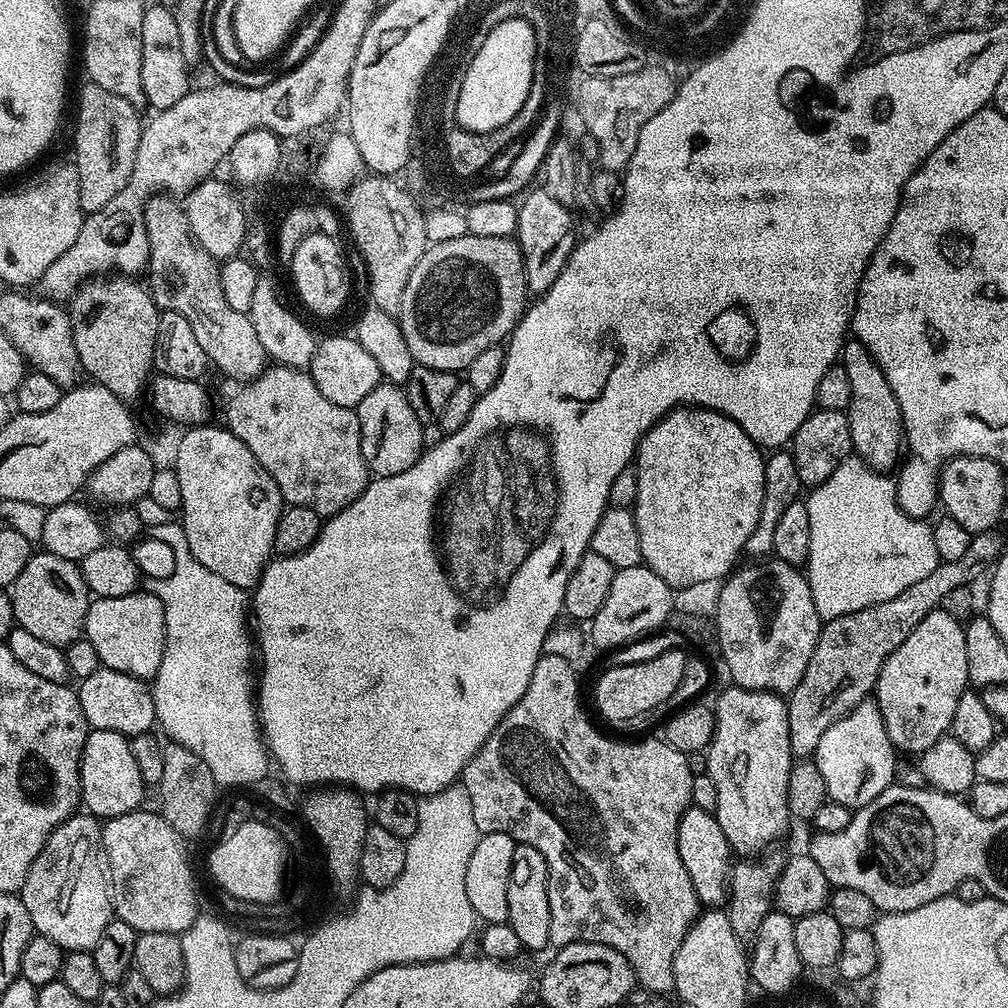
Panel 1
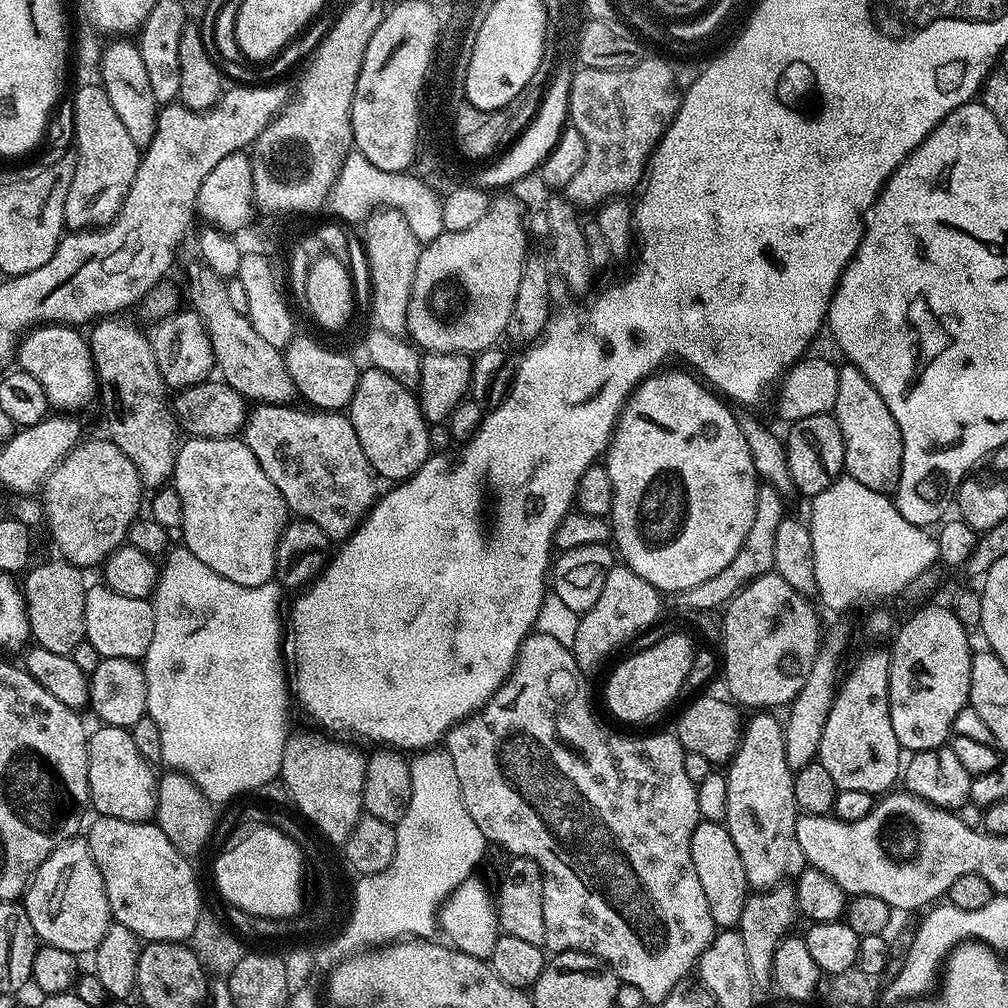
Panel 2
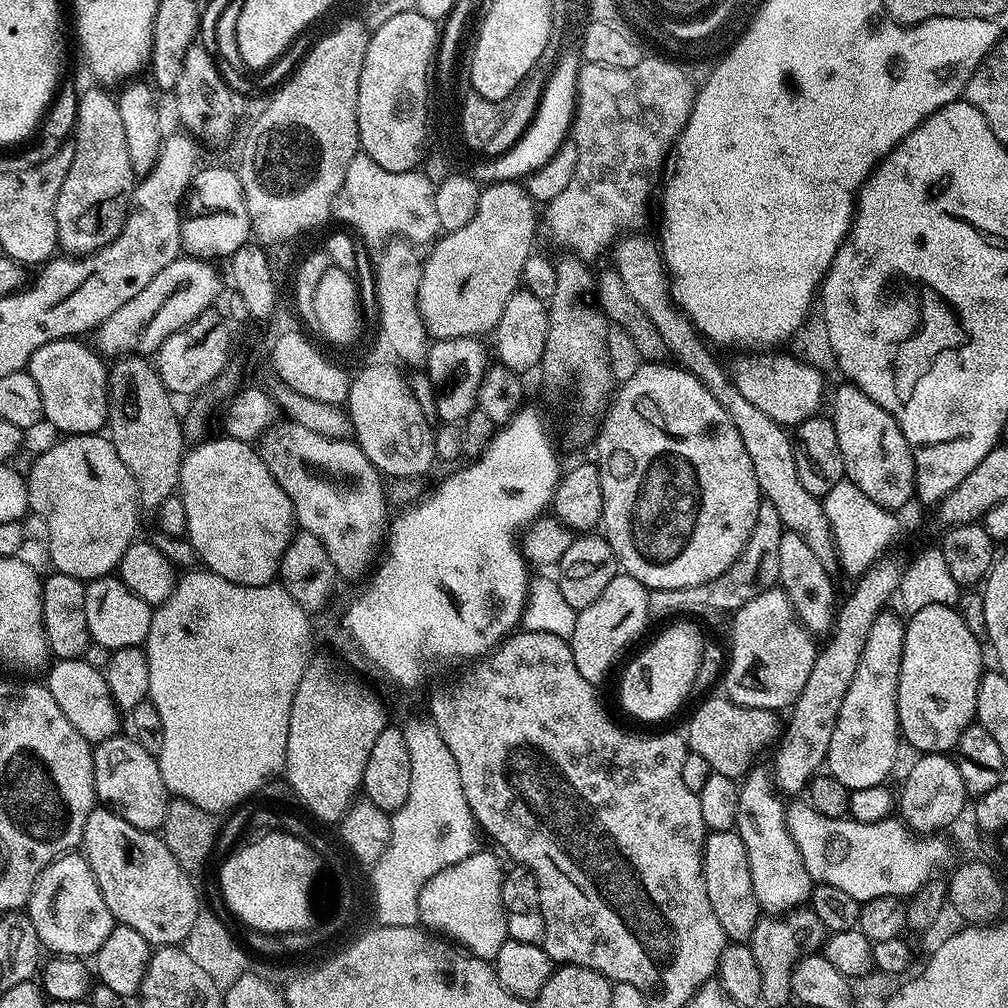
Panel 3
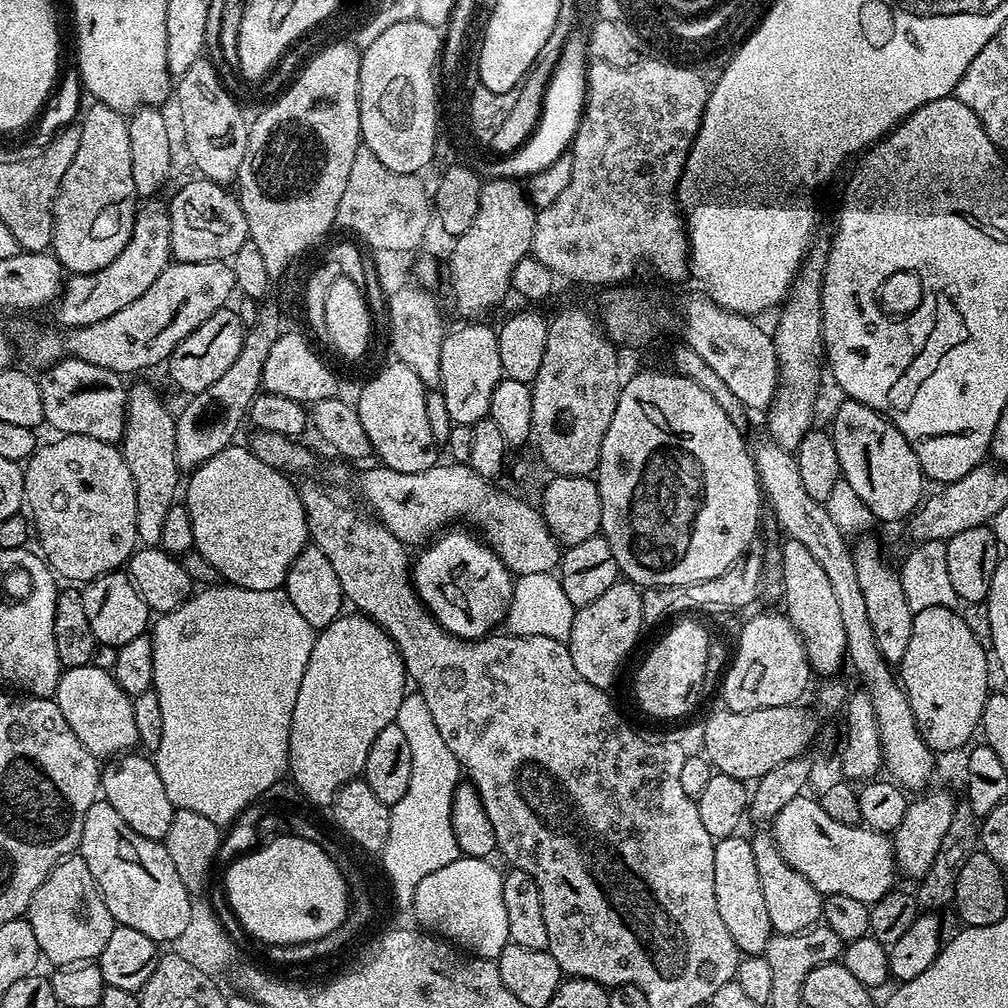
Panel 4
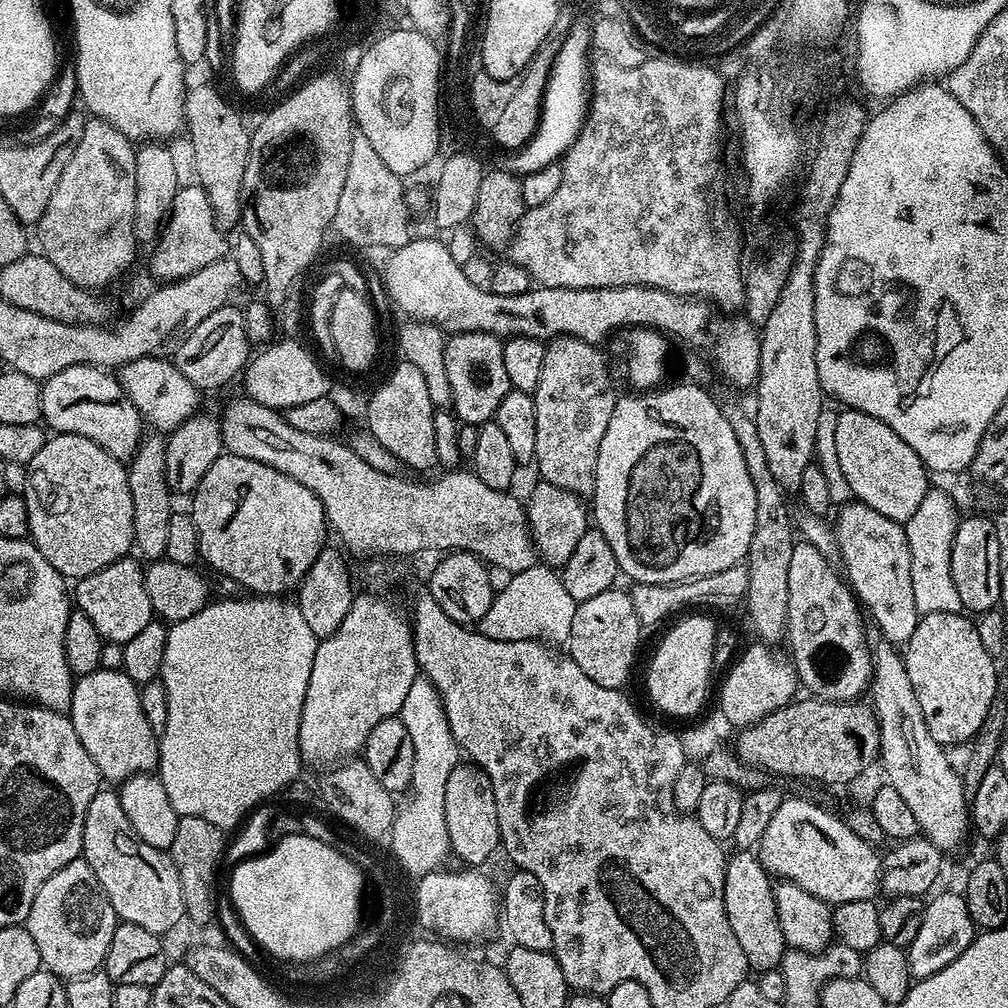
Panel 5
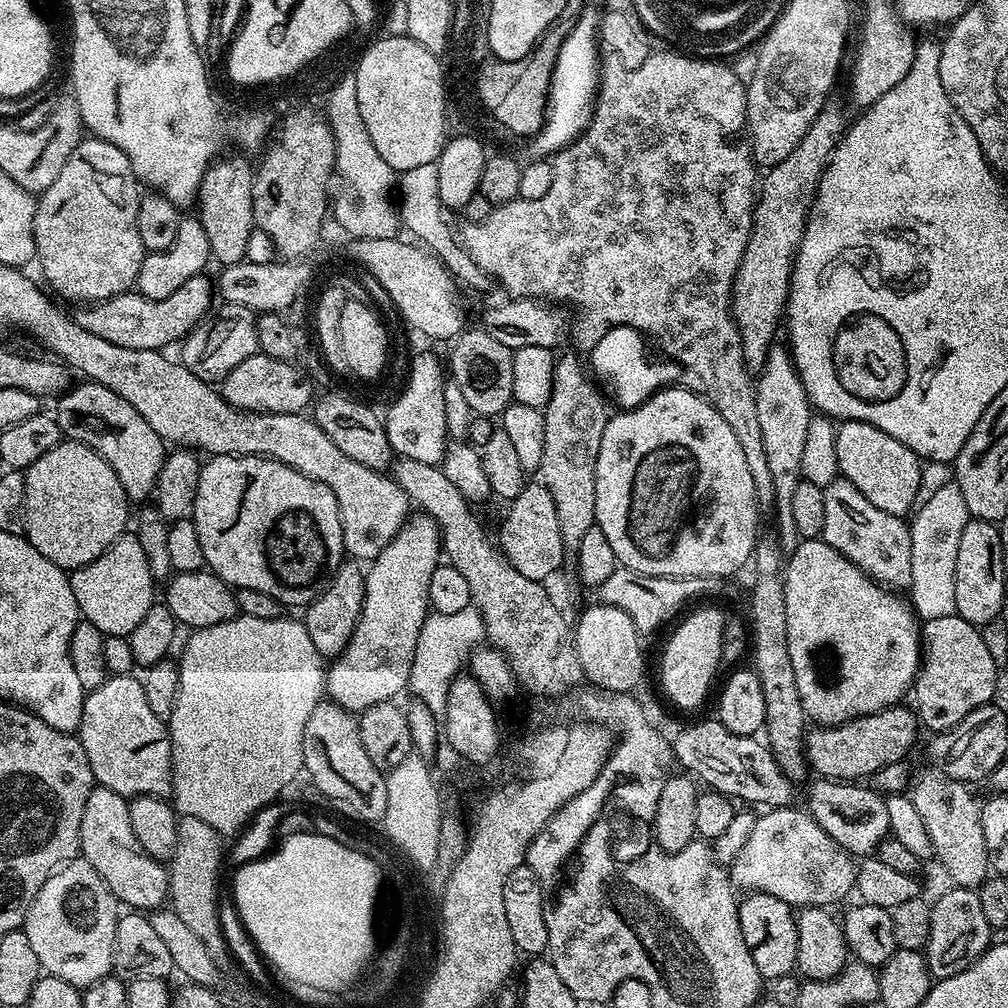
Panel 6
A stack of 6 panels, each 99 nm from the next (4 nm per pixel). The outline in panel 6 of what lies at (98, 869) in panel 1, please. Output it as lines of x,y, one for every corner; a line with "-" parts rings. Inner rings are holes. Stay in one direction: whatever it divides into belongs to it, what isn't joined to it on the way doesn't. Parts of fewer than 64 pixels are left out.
77,858
46,878
42,890
38,890
34,902
28,908
22,931
26,938
30,938
30,946
34,949
34,954
38,954
40,967
47,975
62,978
75,988
83,990
113,971
114,930
118,919
116,908
118,909
116,896
108,889
106,882
102,882
98,870
94,870
88,860

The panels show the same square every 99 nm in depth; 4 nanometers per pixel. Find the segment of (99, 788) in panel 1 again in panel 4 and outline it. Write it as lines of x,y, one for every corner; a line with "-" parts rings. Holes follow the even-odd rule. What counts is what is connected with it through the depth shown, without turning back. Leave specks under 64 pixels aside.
125,754
112,764
109,768
105,767
102,772
102,796
108,801
114,810
118,810
118,815
122,817
122,822
134,830
134,834
142,834
142,838
150,838
164,842
167,838
167,832
170,830
171,820
174,818
177,809
172,807
170,797
166,795
166,786
162,786
162,778
158,774
155,763
144,756
137,754

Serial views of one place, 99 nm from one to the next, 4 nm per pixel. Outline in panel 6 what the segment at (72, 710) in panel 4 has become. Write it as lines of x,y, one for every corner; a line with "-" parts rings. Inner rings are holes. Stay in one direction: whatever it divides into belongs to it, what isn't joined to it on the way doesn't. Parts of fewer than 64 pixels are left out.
109,675
102,686
85,695
78,739
86,750
92,779
99,787
114,790
125,798
171,797
172,739
165,717
150,710
135,675

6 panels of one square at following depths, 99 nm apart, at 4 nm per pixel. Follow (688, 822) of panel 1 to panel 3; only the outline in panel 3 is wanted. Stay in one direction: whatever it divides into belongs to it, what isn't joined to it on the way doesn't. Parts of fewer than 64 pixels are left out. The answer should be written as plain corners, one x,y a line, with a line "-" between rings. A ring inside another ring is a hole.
718,830
705,835
702,874
706,878
706,895
710,898
710,906
722,925
725,937
732,942
751,941
754,926
762,913
758,898
754,898
754,882
750,882
746,846
736,831

